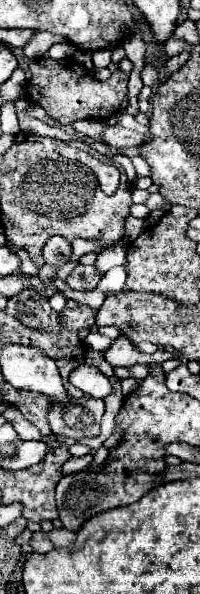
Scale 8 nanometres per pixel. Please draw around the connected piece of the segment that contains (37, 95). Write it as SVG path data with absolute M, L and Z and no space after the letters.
M43 59L29 65L31 79L27 85L29 99L33 103L39 103L53 119L57 119L63 125L69 125L75 119L95 119L95 121L107 121L111 115L115 115L121 109L121 103L127 97L127 75L121 71L115 71L107 81L99 81L89 75L81 65L71 63L67 59L55 61L55 59Z

